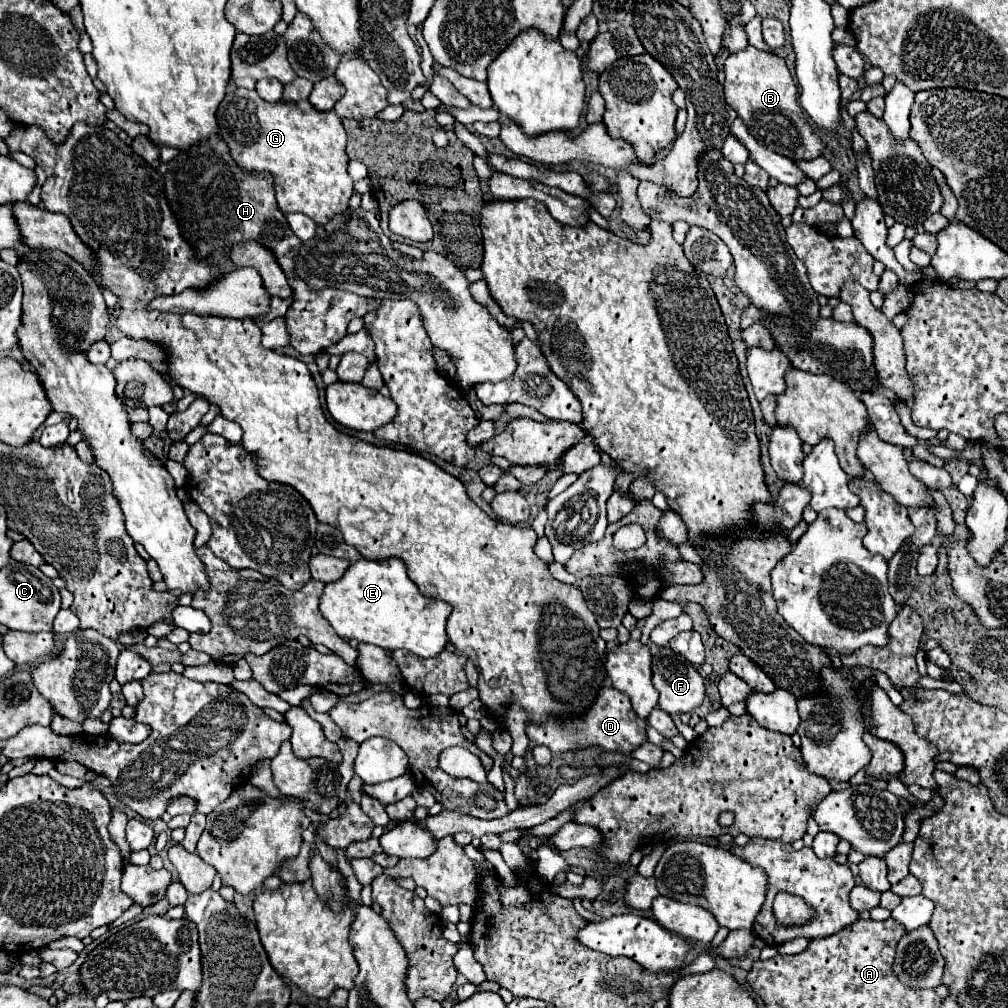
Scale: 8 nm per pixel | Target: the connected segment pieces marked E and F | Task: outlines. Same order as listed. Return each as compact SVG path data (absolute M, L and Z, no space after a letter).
M398 557L382 561L358 559L338 581L328 583L320 597L320 613L342 639L372 643L386 651L406 649L418 657L434 657L444 649L450 611L448 603L428 599L418 591L406 575L404 561Z
M670 647L654 651L652 683L660 693L658 705L666 713L692 713L704 701L704 679L690 661Z

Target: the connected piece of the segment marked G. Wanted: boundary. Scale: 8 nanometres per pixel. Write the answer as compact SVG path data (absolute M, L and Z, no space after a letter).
M230 89L226 99L218 107L220 137L230 147L234 161L246 171L268 171L274 175L274 189L278 207L284 213L304 213L318 225L326 225L332 217L348 209L348 201L354 193L352 179L348 175L346 155L346 131L334 111L318 111L310 101L264 101L254 89Z

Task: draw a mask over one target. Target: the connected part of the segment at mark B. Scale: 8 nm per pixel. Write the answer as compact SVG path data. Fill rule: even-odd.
M752 45L732 53L724 61L726 83L724 97L728 105L738 113L738 117L748 127L750 135L764 147L786 155L790 159L814 159L822 155L822 141L808 125L808 119L798 105L796 85L782 57L760 51Z

